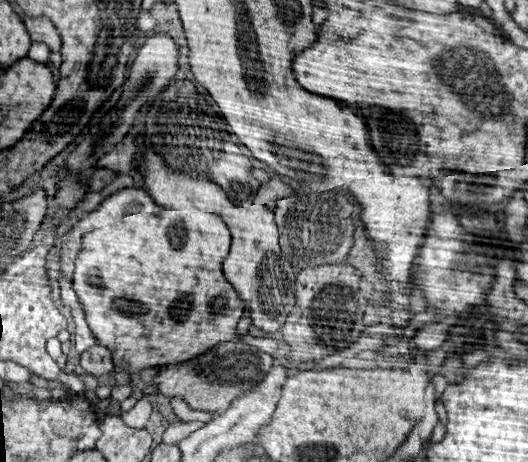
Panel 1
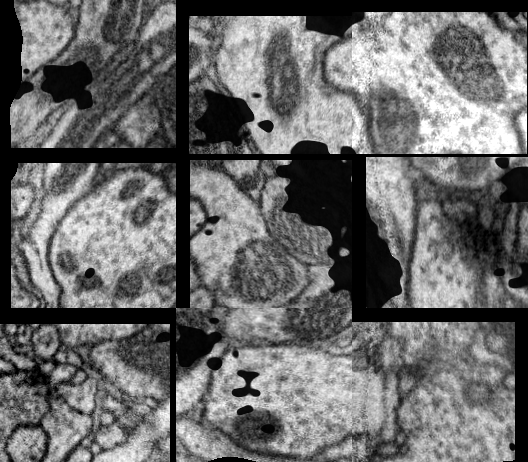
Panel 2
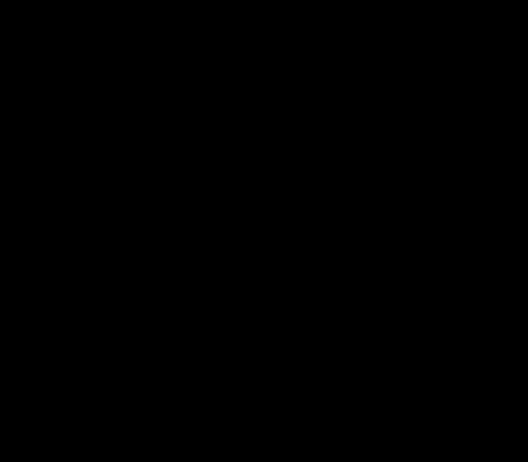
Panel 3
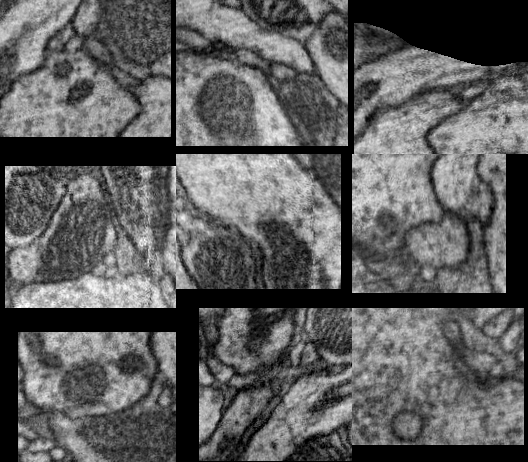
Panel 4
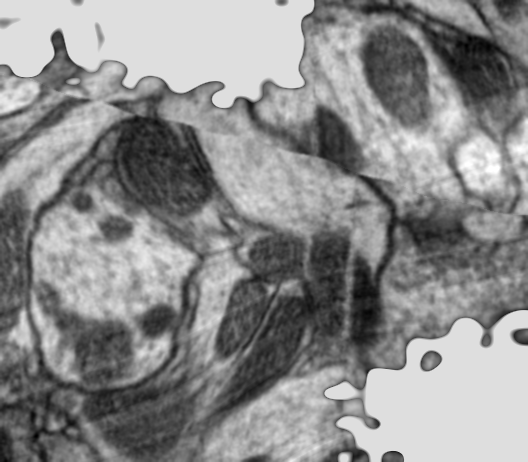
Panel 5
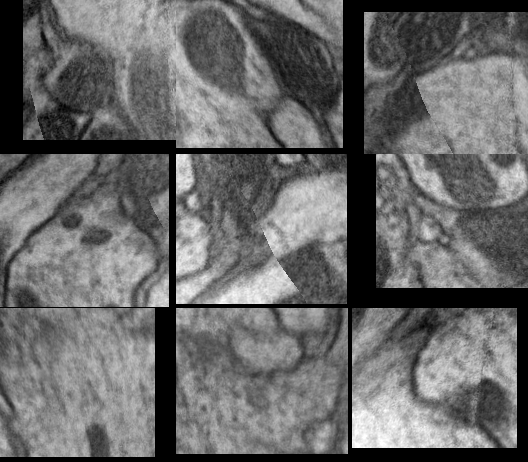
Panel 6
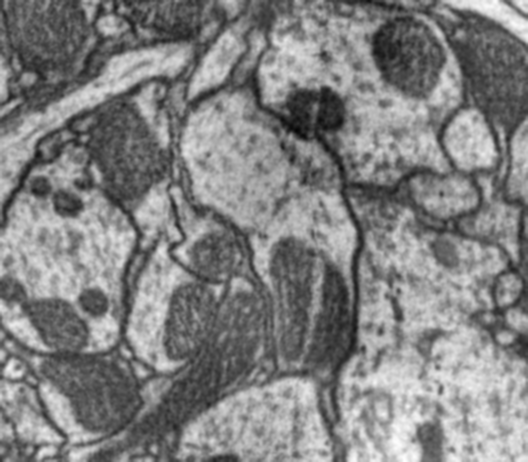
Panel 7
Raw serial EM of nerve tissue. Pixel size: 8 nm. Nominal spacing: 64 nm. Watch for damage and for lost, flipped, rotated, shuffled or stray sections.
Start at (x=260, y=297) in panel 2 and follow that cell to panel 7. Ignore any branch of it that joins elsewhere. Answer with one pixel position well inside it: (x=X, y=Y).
(x=169, y=318)

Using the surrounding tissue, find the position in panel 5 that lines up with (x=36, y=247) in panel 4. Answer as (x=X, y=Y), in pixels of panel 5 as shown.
(x=238, y=361)

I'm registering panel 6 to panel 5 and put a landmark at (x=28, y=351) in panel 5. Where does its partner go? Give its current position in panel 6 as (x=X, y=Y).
(x=395, y=169)

